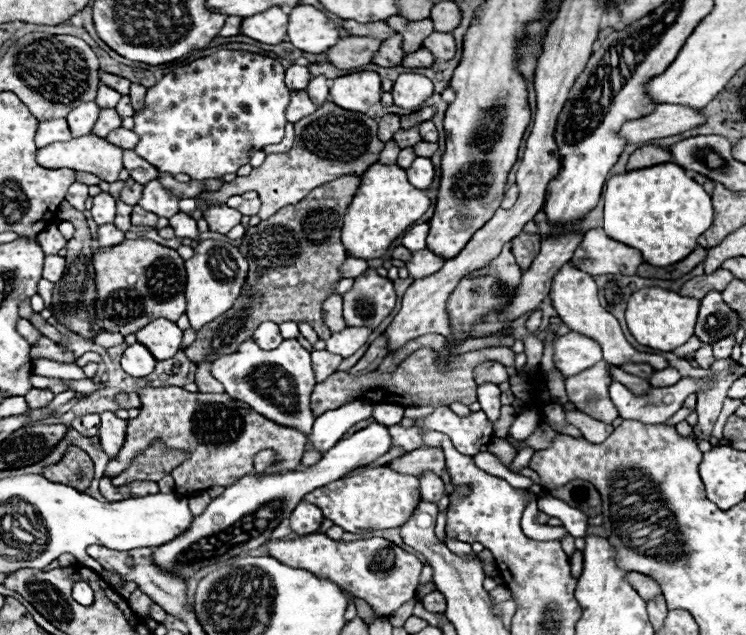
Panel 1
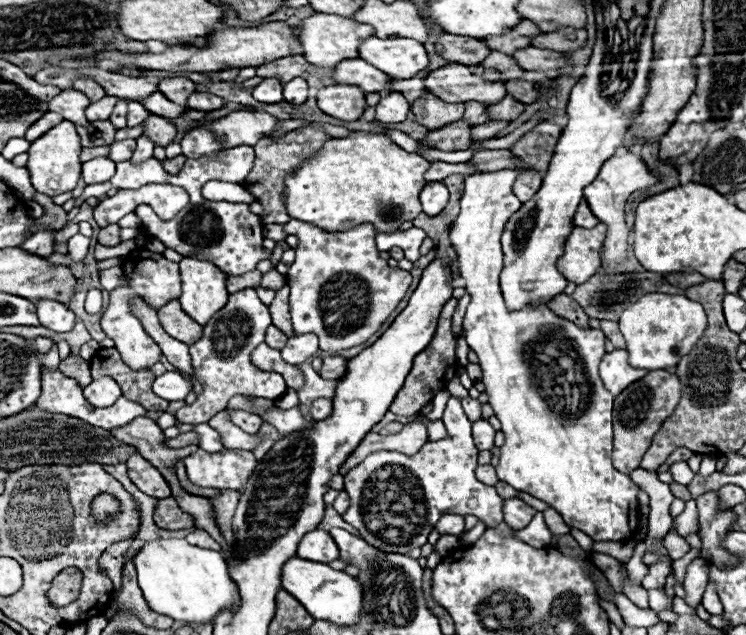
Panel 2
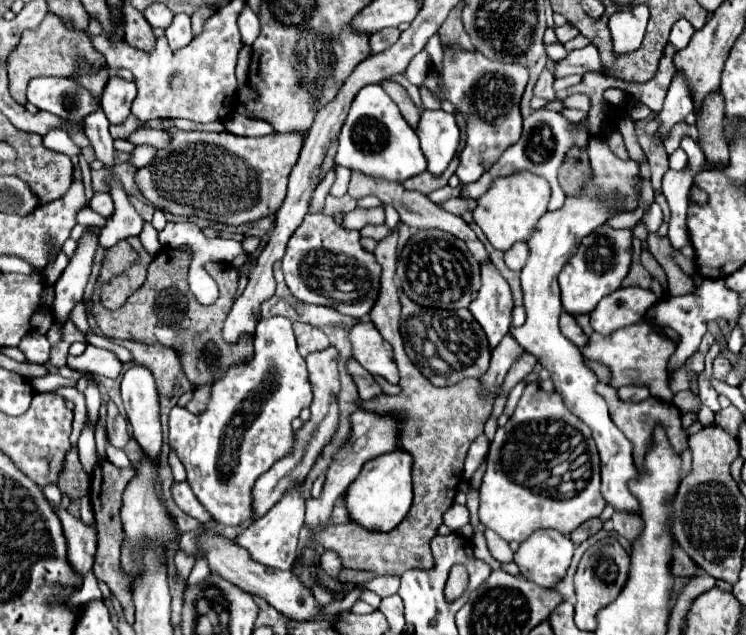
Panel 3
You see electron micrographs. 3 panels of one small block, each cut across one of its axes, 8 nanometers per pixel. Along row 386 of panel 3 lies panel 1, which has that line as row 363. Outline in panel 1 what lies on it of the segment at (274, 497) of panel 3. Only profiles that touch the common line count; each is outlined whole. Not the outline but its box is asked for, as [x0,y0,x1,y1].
[312,350,342,382]

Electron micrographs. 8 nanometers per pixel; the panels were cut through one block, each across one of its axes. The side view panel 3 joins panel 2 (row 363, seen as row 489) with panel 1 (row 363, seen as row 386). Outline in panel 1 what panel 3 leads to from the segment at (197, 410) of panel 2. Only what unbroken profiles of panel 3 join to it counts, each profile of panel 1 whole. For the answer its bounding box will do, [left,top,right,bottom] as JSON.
[212,338,316,436]

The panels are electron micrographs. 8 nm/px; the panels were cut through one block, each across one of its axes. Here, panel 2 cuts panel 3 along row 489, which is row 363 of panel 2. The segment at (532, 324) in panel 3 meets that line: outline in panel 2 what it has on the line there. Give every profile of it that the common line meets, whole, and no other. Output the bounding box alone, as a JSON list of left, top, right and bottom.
[600,350,648,396]

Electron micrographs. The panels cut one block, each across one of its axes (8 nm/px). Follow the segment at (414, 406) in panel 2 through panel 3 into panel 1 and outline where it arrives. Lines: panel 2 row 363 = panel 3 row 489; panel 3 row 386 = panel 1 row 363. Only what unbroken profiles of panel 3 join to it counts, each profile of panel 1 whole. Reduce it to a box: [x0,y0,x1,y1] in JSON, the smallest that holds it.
[312,347,514,418]

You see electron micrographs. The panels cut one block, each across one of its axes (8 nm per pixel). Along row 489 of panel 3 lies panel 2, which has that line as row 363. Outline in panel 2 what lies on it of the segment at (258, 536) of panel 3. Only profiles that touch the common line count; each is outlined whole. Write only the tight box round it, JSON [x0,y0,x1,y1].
[282,334,318,364]

